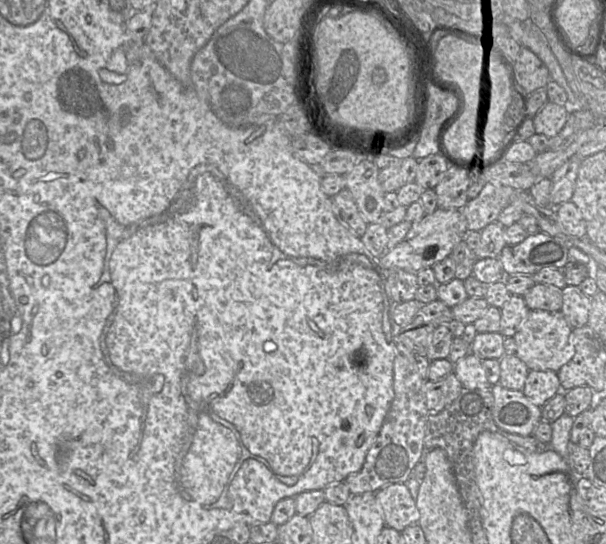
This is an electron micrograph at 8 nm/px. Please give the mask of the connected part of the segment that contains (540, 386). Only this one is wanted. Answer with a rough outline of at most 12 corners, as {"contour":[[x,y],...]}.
{"contour":[[530,371],[522,390],[542,407],[561,391],[554,371]]}

